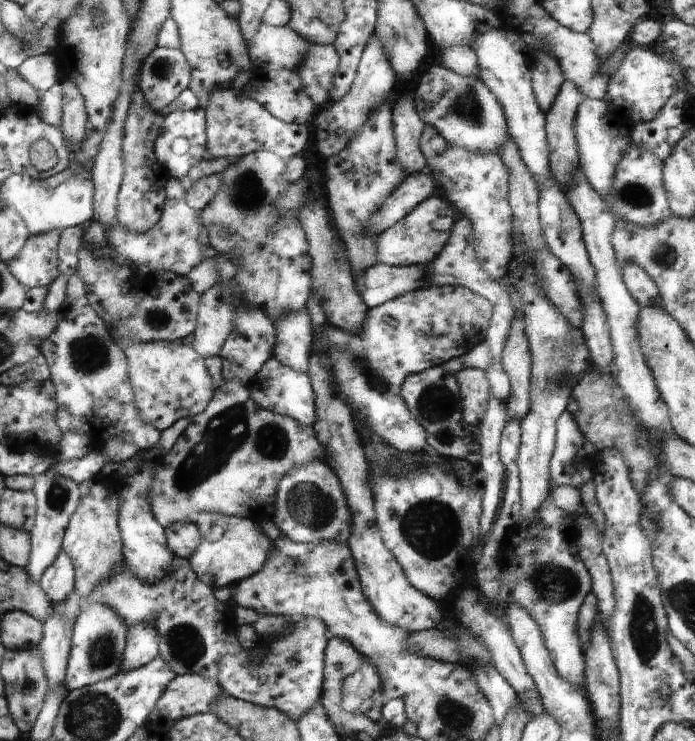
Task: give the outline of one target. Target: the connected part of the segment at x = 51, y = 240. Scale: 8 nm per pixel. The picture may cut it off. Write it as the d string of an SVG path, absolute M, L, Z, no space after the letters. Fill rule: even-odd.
M51 231L30 238L30 242L26 242L22 250L22 258L18 258L18 262L10 266L10 270L14 270L14 274L18 274L22 282L26 282L26 288L50 286L58 276L56 266L59 266L59 262L56 256L61 232Z

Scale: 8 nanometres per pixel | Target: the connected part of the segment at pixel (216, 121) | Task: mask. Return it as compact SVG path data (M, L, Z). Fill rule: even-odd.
M231 89L216 90L209 99L208 105L205 109L206 122L206 158L220 159L226 158L240 158L249 153L257 153L258 151L266 150L276 154L279 158L288 163L293 157L296 157L304 150L304 147L309 141L310 126L302 126L300 124L286 123L277 120L271 116L258 102L251 100L244 92L234 91Z

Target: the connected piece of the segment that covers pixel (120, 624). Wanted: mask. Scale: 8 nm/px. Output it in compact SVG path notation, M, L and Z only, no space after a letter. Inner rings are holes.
M88 602L81 610L82 614L76 618L74 624L74 658L70 656L70 678L66 678L68 690L80 689L98 680L106 681L106 678L115 676L120 670L122 654L125 652L126 624L112 608Z

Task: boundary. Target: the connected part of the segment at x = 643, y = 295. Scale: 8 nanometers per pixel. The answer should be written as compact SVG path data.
M626 263L621 268L621 275L624 278L625 286L640 306L655 306L655 299L659 296L657 284L650 279L650 276L640 266Z

